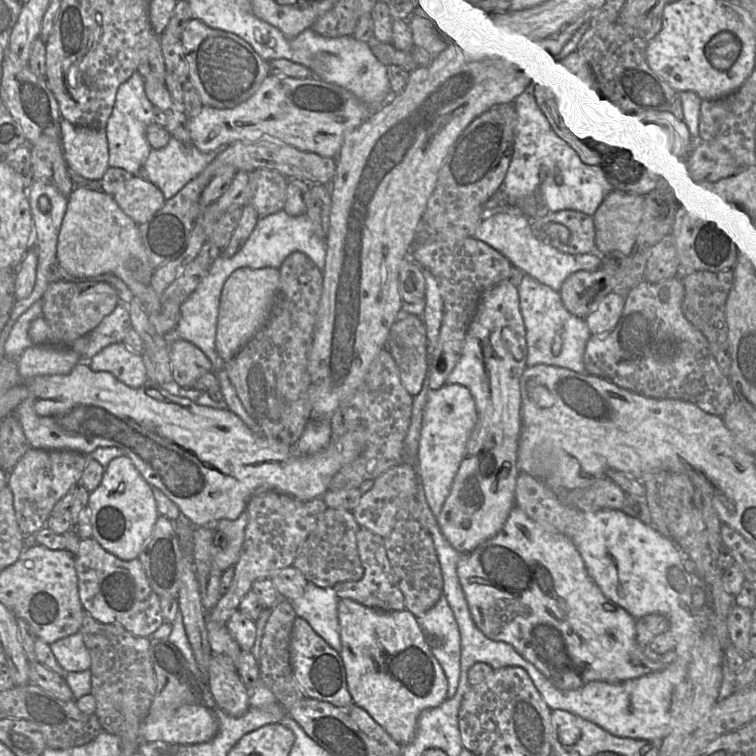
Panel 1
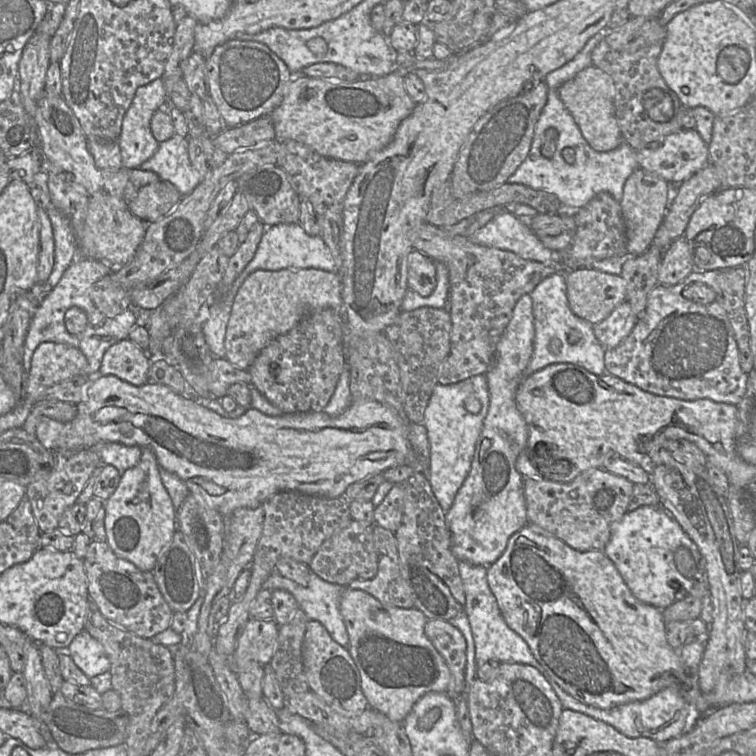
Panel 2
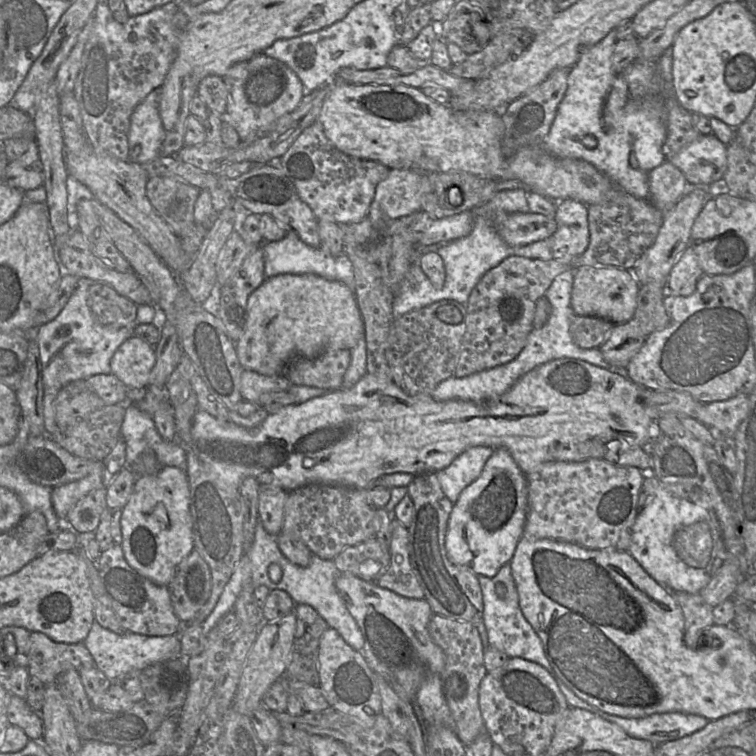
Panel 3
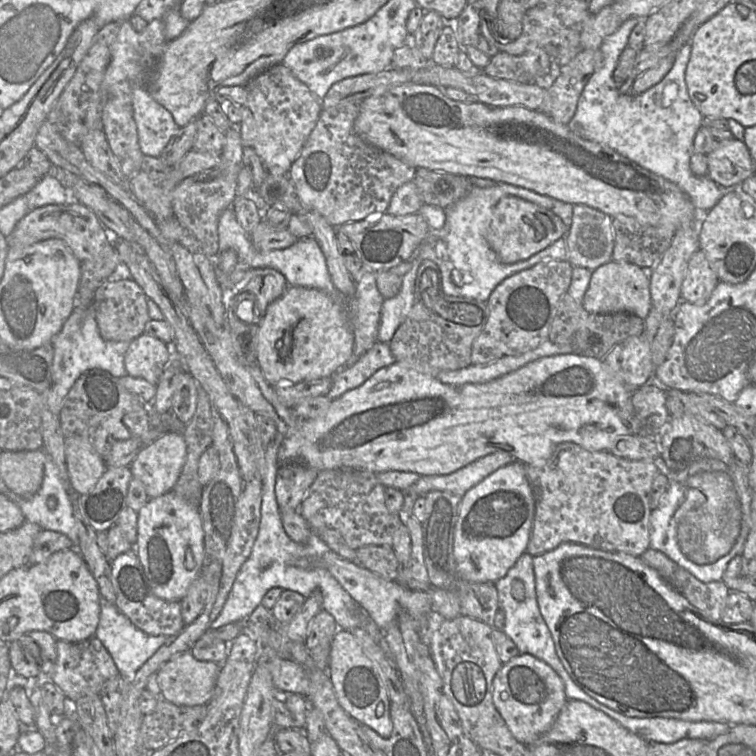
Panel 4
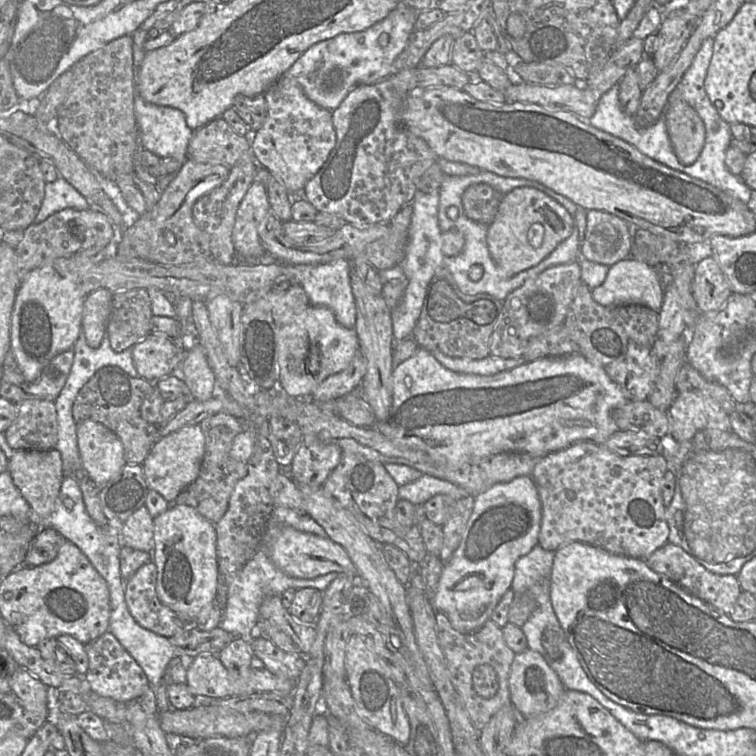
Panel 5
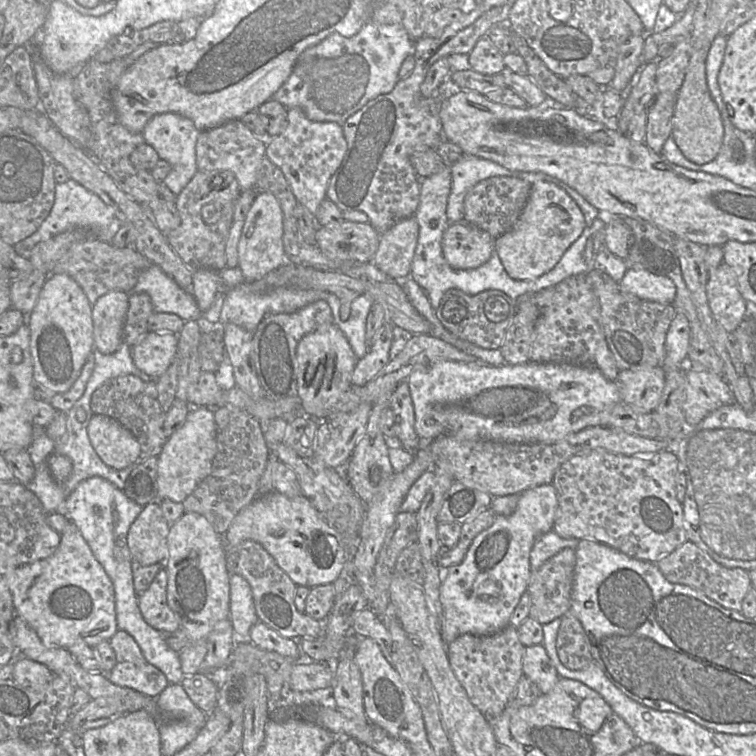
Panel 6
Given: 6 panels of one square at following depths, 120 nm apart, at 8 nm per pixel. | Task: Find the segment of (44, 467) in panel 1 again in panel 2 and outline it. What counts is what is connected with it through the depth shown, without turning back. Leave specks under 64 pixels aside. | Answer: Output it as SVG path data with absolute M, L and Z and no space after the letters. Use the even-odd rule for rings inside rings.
M96 449L54 451L54 465L45 477L26 486L26 498L42 533L57 529L63 513L77 504L77 499L93 473L103 464Z

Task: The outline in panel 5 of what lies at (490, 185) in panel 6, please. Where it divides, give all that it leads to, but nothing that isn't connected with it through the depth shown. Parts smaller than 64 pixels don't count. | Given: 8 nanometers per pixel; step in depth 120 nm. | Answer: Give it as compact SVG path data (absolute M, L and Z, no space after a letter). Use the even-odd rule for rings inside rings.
M485 183L468 187L462 195L466 216L488 227L497 215L503 196L504 194Z

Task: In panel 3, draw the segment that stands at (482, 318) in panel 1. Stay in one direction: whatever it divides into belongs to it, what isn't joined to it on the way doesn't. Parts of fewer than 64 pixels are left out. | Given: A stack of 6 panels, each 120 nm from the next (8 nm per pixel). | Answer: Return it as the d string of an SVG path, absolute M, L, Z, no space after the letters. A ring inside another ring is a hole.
M495 448L480 476L468 485L450 513L445 547L449 559L478 576L495 576L513 557L528 514L526 475L504 448Z

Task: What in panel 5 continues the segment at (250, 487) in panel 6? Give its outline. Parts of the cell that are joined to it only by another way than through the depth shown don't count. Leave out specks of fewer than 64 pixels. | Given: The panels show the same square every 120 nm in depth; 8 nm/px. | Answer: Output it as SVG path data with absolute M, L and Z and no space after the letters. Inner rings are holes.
M225 412L209 416L199 425L205 435L205 454L200 473L197 479L177 496L175 503L193 507L215 525L226 513L235 485L247 475L247 462L235 460L230 451L234 438L251 427L246 421Z

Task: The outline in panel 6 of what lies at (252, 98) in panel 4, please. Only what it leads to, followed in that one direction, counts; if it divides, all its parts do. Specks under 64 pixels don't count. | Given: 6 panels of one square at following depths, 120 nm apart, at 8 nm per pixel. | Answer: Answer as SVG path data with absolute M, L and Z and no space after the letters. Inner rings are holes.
M288 108L287 110L287 125L286 128L277 136L272 137L270 139L267 139L267 145L266 145L266 152L265 156L268 158L273 164L275 164L278 168L281 169L283 172L287 182L290 185L290 188L298 200L298 202L307 210L309 210L310 213L314 215L316 212L319 204L326 199L326 191L328 187L328 183L330 181L330 178L332 175L336 172L336 170L340 167L343 158L345 156L347 150L347 142L344 137L342 126L337 122L317 122L309 119L300 109L297 108Z

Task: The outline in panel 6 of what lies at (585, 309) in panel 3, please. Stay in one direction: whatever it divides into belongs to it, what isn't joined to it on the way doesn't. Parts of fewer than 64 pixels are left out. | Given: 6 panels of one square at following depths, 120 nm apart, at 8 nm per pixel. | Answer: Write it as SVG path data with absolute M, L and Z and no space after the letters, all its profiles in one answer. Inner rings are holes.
M629 267L619 285L623 291L641 299L665 305L673 304L676 296L676 286L671 279L643 268Z

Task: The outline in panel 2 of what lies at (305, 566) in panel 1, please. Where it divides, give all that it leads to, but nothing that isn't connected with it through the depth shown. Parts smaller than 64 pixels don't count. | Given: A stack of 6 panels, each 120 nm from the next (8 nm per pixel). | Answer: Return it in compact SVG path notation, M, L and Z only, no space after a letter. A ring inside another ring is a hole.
M352 520L346 528L323 542L308 567L323 580L341 586L347 586L354 580L373 578L378 571L378 556L373 545L371 526Z

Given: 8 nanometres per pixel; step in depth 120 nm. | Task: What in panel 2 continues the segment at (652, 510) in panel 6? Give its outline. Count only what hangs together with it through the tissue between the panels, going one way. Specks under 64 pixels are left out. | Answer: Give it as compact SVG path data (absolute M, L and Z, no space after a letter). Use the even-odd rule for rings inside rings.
M604 468L586 470L569 483L524 477L528 524L547 531L576 550L603 551L614 525L628 512L634 486Z

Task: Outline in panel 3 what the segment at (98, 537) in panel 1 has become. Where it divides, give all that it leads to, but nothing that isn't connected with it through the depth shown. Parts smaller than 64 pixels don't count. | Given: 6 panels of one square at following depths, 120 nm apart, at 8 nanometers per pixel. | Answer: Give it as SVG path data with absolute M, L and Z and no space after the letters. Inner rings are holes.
M162 465L155 474L136 476L134 490L121 512L120 546L127 562L154 583L168 586L178 564L194 550L187 472Z

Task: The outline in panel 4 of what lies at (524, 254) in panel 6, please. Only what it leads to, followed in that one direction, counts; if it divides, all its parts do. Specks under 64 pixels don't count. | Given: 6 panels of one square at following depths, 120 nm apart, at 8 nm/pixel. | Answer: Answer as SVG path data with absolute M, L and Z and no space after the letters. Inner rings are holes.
M506 196L492 208L486 228L486 239L502 263L512 264L528 259L563 238L567 229L561 218L550 209L516 196Z

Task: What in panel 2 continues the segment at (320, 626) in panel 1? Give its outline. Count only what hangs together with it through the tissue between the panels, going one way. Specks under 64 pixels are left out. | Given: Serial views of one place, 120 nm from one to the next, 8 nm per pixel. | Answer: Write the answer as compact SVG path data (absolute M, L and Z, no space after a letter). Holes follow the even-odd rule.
M276 568L263 583L264 589L282 589L292 594L311 620L323 624L338 644L348 648L349 636L340 612L343 587L323 580L311 570L307 583L299 584L282 576Z

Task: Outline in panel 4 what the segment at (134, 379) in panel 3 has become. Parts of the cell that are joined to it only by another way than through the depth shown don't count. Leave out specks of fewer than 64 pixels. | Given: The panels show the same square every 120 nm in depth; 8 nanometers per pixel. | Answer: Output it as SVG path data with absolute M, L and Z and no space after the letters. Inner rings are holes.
M142 333L129 342L125 353L125 368L127 375L143 378L149 382L157 382L167 364L173 358L173 348L159 338Z

